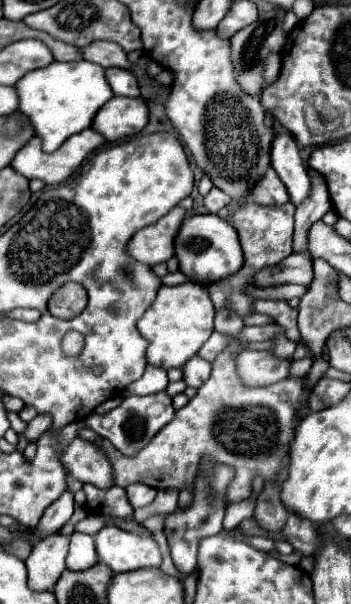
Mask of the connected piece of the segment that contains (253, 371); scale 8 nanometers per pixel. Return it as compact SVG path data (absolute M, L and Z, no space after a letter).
M244 351L236 357L236 371L246 387L266 387L288 377L290 361L274 359L268 351Z

